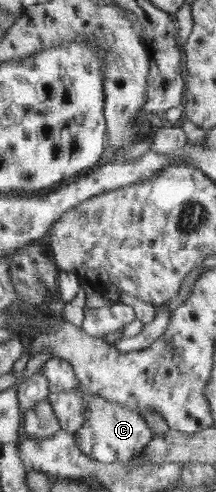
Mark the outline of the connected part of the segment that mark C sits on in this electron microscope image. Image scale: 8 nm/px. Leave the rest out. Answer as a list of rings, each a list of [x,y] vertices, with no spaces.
[[[87,394],[87,423],[83,424],[83,429],[77,430],[76,443],[82,448],[83,453],[92,460],[103,463],[126,463],[127,459],[141,454],[151,440],[157,437],[147,421],[143,419],[141,413],[133,410],[129,406],[111,402],[101,396]]]

